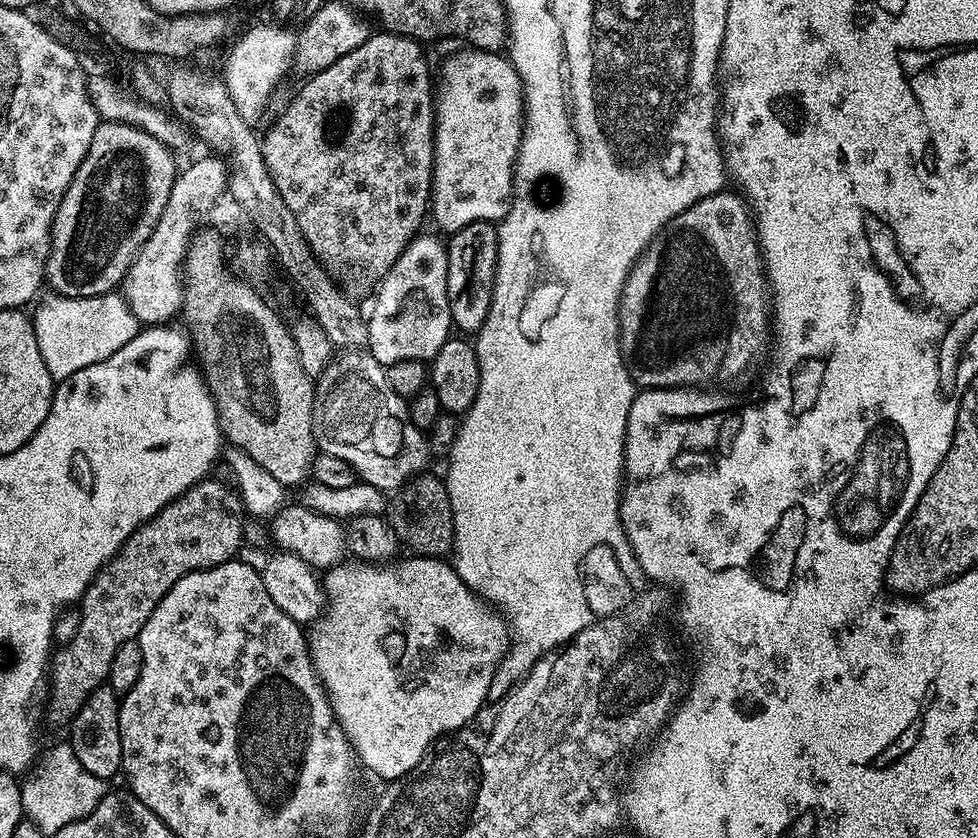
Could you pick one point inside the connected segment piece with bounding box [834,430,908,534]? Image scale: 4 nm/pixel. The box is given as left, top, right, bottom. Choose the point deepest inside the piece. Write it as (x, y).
(883, 463)

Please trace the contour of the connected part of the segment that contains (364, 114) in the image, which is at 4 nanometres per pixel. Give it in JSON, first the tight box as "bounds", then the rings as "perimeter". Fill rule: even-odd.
{"bounds":[262,30,436,298],"perimeter":[[[383,30],[369,35],[366,42],[362,42],[362,46],[358,46],[354,50],[350,50],[350,54],[346,54],[342,58],[338,58],[338,62],[334,62],[330,66],[326,66],[326,70],[316,73],[315,76],[307,77],[303,82],[304,85],[296,92],[296,97],[289,102],[284,108],[284,113],[273,122],[268,128],[268,133],[263,133],[262,147],[264,149],[264,161],[266,162],[266,170],[270,170],[270,178],[274,178],[274,186],[278,190],[278,194],[282,194],[282,202],[286,202],[286,206],[290,206],[290,214],[294,214],[294,218],[298,222],[298,230],[302,230],[302,234],[306,238],[308,248],[316,256],[316,260],[324,271],[332,277],[333,281],[340,286],[341,289],[349,297],[357,298],[356,296],[364,296],[373,291],[383,280],[385,274],[394,266],[394,262],[398,262],[398,258],[406,250],[406,246],[412,239],[421,231],[420,223],[426,220],[430,212],[430,201],[432,199],[432,159],[434,158],[434,142],[432,141],[432,132],[436,128],[436,117],[434,115],[434,82],[432,78],[428,78],[428,60],[424,57],[421,41],[412,40],[408,36],[397,36],[395,32],[385,32]]]}

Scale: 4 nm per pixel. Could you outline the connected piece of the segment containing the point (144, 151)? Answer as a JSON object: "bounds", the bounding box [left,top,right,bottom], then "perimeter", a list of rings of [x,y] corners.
{"bounds":[44,122,178,296],"perimeter":[[[101,122],[96,125],[94,130],[94,138],[90,142],[90,150],[86,150],[86,158],[82,158],[82,162],[78,166],[78,170],[74,174],[74,178],[70,182],[70,186],[64,191],[62,202],[58,206],[58,210],[54,214],[54,222],[52,223],[52,241],[50,242],[50,254],[48,261],[44,267],[44,275],[46,284],[57,296],[105,296],[107,292],[116,292],[123,285],[127,278],[127,272],[131,268],[137,254],[142,250],[143,243],[150,238],[154,232],[154,228],[158,225],[158,220],[162,217],[162,212],[166,207],[167,199],[170,198],[171,187],[174,186],[178,175],[178,167],[176,168],[176,160],[173,149],[168,148],[158,139],[151,137],[150,134],[142,129],[135,128],[132,125],[115,124]]]}

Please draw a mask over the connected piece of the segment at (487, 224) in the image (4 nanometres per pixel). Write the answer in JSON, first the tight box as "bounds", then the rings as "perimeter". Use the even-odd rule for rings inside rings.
{"bounds":[446,220,498,334],"perimeter":[[[490,220],[470,222],[462,230],[447,237],[448,269],[446,270],[446,294],[450,298],[452,323],[461,333],[475,334],[480,331],[486,314],[490,312],[492,291],[496,281],[496,259],[498,258],[497,225]]]}

